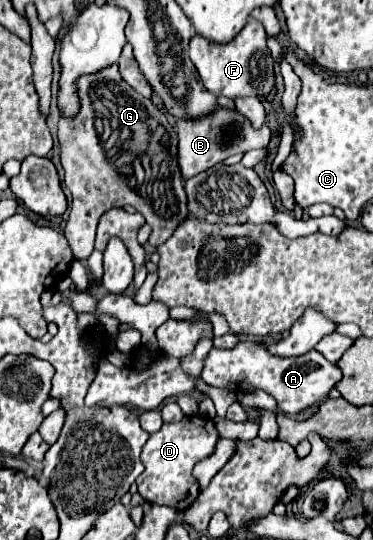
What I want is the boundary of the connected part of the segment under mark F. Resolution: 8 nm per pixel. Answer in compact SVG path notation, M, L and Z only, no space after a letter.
M250 19L246 27L224 45L194 35L190 41L190 59L196 65L204 87L216 97L224 95L232 101L238 97L266 97L274 89L274 59L266 47L266 31L256 19Z

